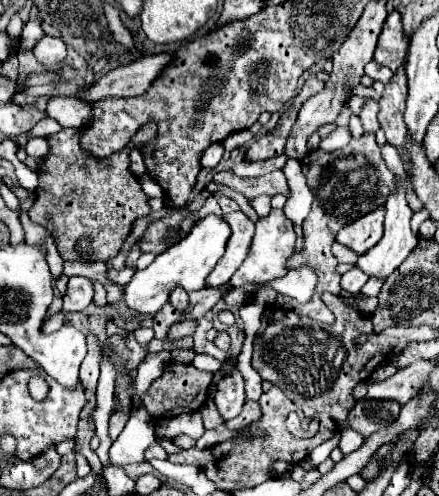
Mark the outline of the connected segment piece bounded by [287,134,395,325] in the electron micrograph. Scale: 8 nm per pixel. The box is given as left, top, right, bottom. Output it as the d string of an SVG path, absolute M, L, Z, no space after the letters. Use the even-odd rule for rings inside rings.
M363 134L361 138L351 140L347 146L335 152L323 152L323 150L307 152L307 156L303 158L303 174L307 178L307 186L313 192L313 204L309 216L303 220L305 248L301 254L293 254L287 266L289 268L309 266L315 270L317 274L315 294L307 304L299 304L295 312L299 316L315 318L319 323L329 325L333 324L335 318L321 302L321 294L333 292L337 295L337 292L342 290L339 286L339 274L335 272L337 260L331 252L335 236L345 224L351 224L363 214L383 206L387 202L387 196L391 196L391 184L395 184L395 176L385 166L385 160L381 158L381 150L373 134Z

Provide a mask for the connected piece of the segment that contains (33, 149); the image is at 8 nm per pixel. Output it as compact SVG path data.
M44 137L31 138L26 144L26 152L31 157L43 158L49 149L50 144Z

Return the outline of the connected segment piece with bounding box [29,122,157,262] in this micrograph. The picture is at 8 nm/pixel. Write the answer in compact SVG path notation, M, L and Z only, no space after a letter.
M145 124L135 134L131 146L105 160L93 158L79 146L81 134L77 128L63 128L49 138L51 152L45 156L43 166L47 168L39 174L35 204L29 210L29 218L51 231L63 260L107 262L115 258L131 234L133 222L151 214L139 180L129 172L129 150L141 142L153 140L155 134L155 124Z

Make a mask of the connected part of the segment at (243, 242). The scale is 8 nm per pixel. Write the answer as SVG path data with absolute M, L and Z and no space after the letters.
M241 210L225 214L223 220L227 220L227 224L229 224L231 236L227 240L225 254L221 256L221 260L213 268L213 272L207 276L207 288L217 288L231 280L235 270L247 258L249 246L251 246L251 236L255 232L255 224Z

